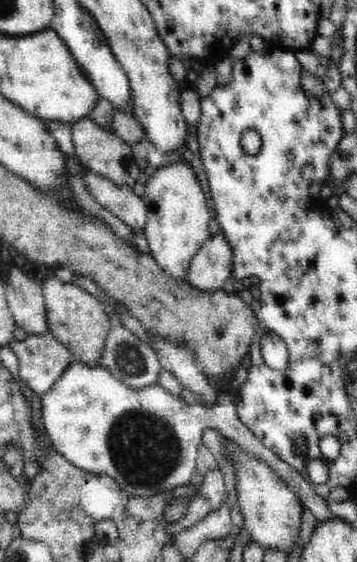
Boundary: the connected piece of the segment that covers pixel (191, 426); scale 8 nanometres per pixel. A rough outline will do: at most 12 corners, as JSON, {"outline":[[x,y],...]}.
{"outline":[[68,364],[37,404],[56,453],[130,495],[186,485],[207,427],[272,467],[313,484],[237,417]]}

